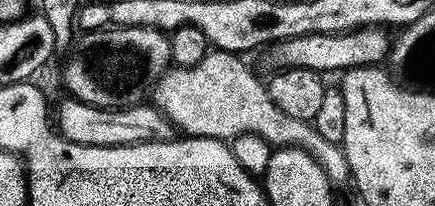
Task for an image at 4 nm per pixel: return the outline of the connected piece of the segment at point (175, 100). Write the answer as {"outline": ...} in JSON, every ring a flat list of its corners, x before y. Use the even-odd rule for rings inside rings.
{"outline":[[216,48,210,49,203,56,203,60,194,66,173,66,166,70,157,85,151,91,152,105,165,113,169,121,182,135,195,138,219,138,222,140,232,140,238,138,240,134,254,134,263,140,267,140,274,148,283,146,299,146,312,156,315,161,327,172,330,182,340,184,348,183,351,175,347,156,341,146,331,144,331,140,323,140,319,132,310,123,303,120,295,120,295,116,287,116,280,108,275,108,271,100,269,91,264,81,253,75,251,67,245,63,246,59,240,54,232,54,226,50]]}

